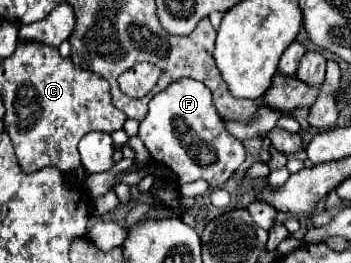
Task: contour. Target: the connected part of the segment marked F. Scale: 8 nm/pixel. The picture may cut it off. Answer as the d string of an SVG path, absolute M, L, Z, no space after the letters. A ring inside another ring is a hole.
M192 79L174 81L152 97L148 117L140 123L138 135L148 147L152 159L164 163L178 177L180 185L204 179L216 189L228 181L228 177L244 163L246 157L242 141L224 129L224 121L212 105L208 87ZM188 131L198 139L188 139Z

